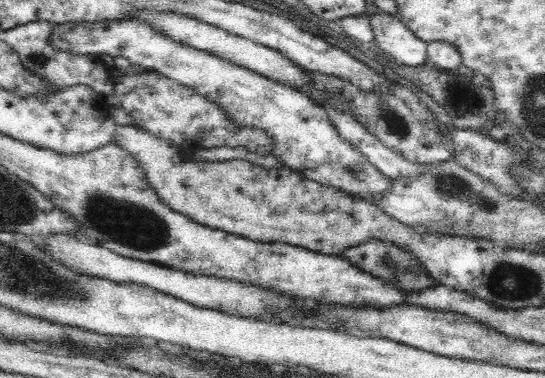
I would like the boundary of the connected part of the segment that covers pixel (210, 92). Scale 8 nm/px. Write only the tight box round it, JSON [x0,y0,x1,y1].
[50,18,389,202]

